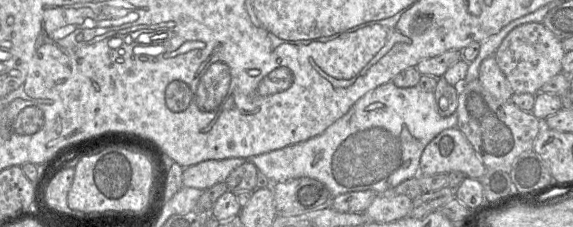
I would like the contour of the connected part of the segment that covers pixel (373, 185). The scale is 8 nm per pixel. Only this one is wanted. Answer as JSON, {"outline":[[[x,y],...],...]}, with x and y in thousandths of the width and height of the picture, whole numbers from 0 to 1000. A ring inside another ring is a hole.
{"outline":[[[684,361],[665,374],[627,436],[597,515],[560,590],[538,617],[454,678],[436,700],[450,753],[473,802],[539,780],[564,806],[578,872],[592,855],[647,837],[658,855],[684,837],[700,802],[731,767],[735,678],[745,634],[768,581],[798,555],[798,502],[771,515],[761,476],[757,405],[733,383],[700,388]]]}

